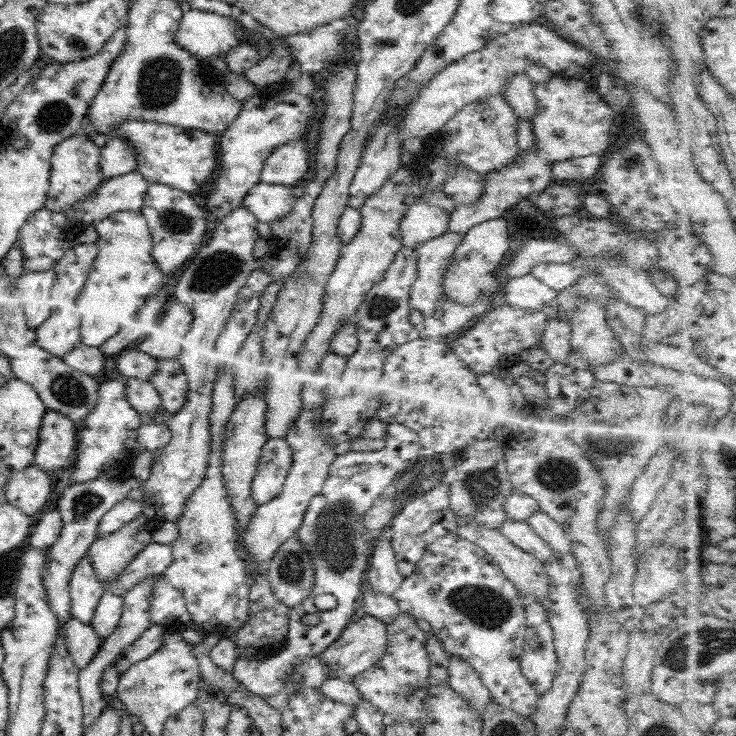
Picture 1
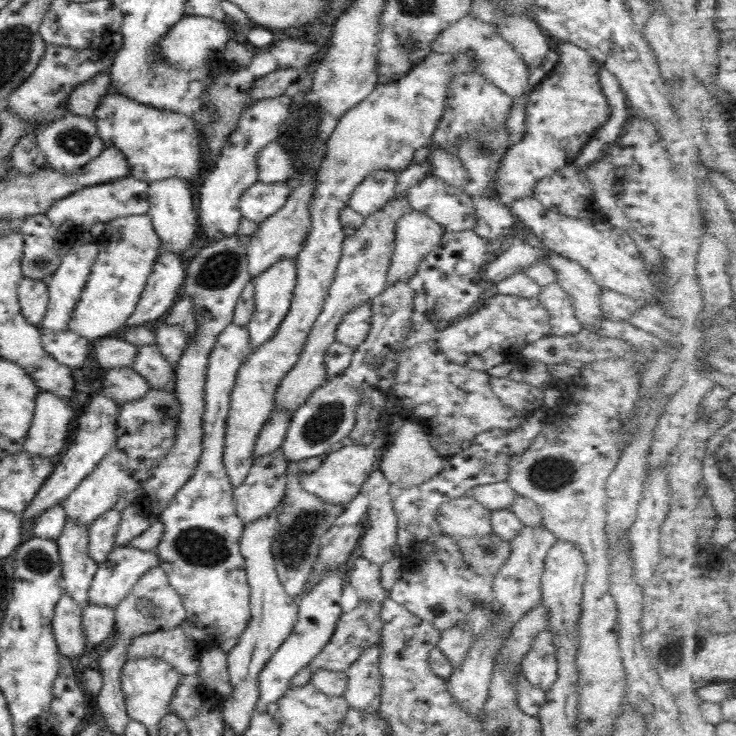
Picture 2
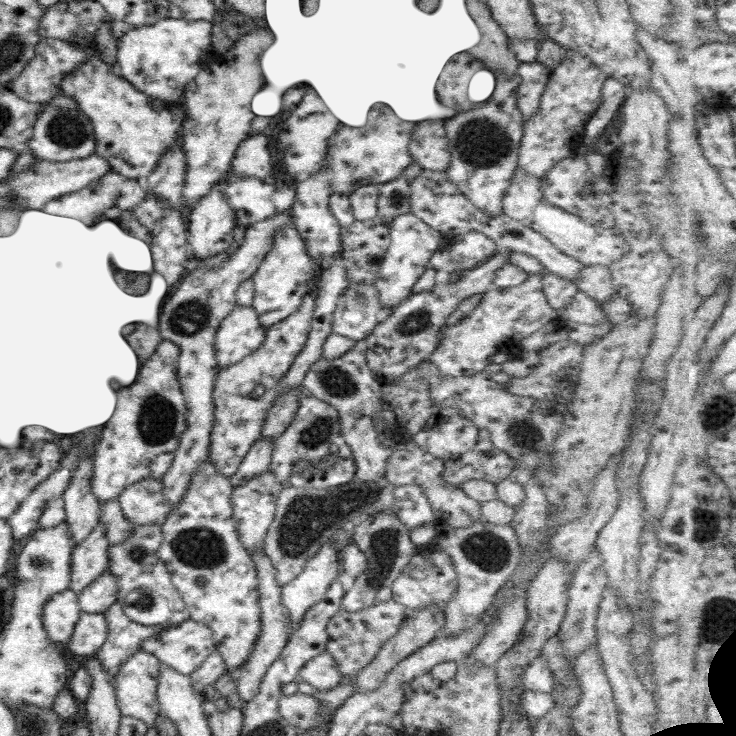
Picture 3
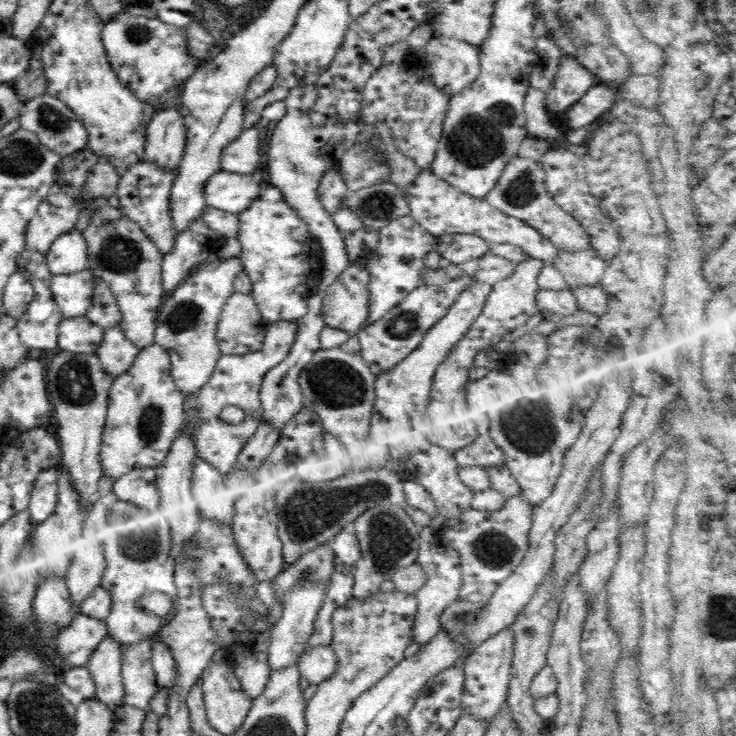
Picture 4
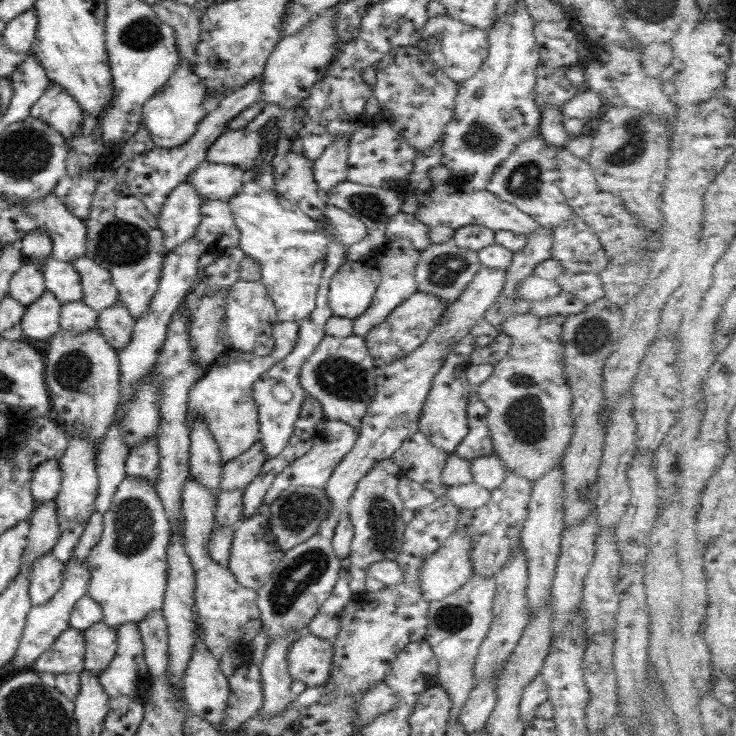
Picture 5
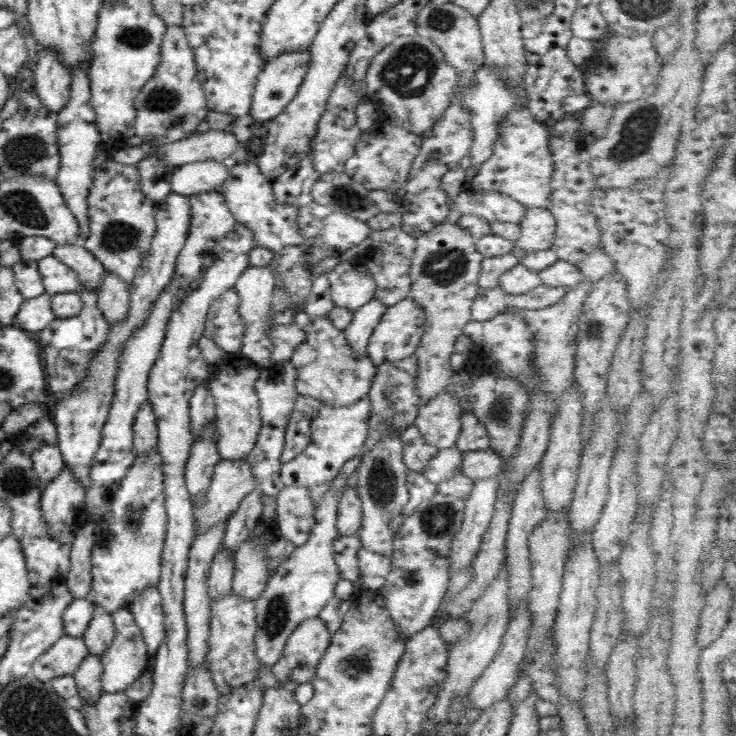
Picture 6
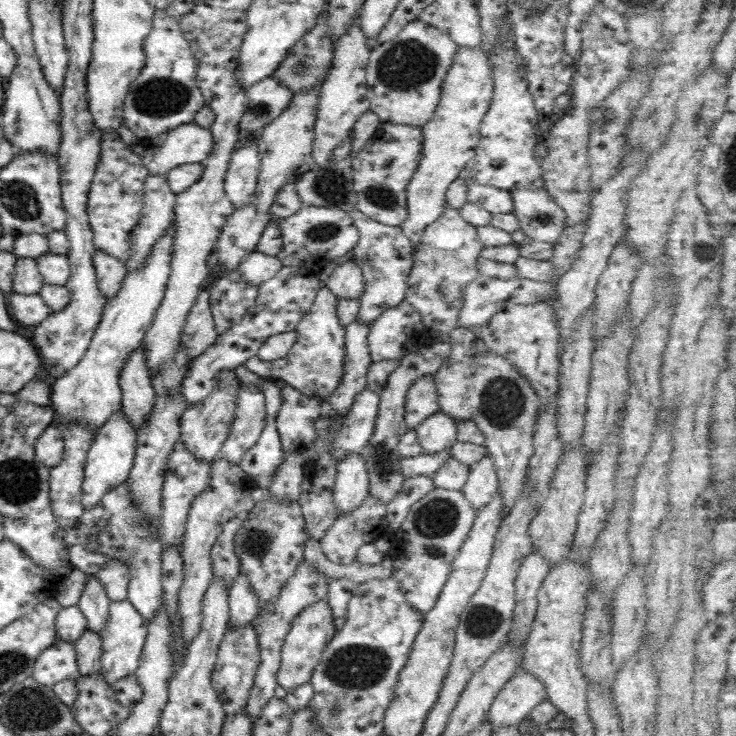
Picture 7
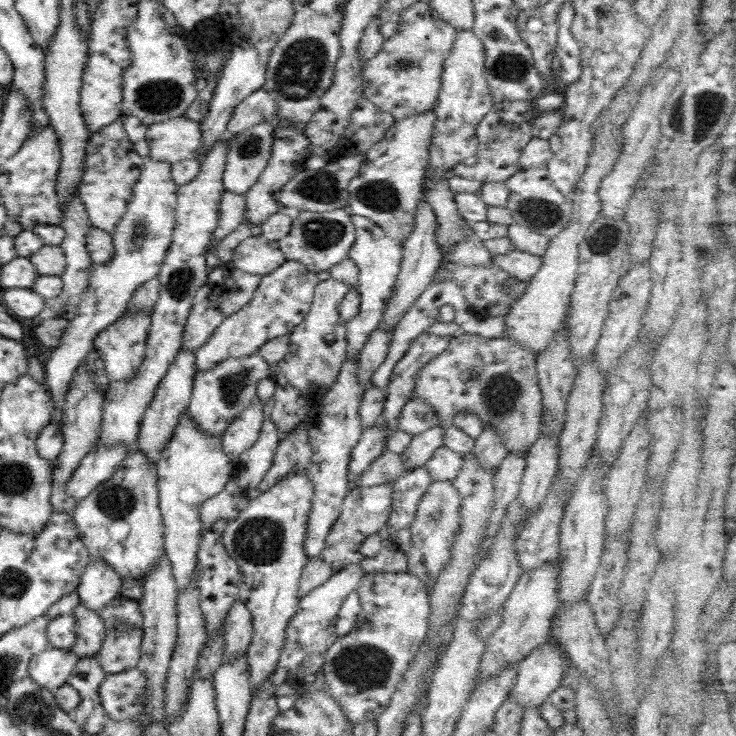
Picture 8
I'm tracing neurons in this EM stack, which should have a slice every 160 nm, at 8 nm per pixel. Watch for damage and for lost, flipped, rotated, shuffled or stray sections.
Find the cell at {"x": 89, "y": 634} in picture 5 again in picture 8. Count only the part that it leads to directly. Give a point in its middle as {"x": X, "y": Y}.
{"x": 99, "y": 584}

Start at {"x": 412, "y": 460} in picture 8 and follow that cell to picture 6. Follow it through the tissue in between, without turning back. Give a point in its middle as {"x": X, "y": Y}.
{"x": 439, "y": 420}

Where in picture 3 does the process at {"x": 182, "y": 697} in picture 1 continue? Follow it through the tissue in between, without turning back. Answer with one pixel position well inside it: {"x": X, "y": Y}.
{"x": 135, "y": 684}

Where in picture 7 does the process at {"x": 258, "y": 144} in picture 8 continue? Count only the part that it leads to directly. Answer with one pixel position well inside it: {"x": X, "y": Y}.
{"x": 241, "y": 178}

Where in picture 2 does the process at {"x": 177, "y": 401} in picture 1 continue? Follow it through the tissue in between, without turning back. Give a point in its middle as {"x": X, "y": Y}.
{"x": 159, "y": 374}

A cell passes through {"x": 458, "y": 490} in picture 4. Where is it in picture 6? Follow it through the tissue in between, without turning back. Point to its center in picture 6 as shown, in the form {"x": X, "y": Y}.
{"x": 416, "y": 453}

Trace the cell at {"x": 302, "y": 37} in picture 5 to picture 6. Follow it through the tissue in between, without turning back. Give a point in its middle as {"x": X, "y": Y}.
{"x": 282, "y": 76}

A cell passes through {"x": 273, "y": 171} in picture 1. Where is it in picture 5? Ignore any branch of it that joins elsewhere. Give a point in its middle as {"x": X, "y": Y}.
{"x": 237, "y": 148}

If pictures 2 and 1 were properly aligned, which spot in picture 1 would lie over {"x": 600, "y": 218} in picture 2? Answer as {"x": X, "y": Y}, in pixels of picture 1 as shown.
{"x": 596, "y": 217}

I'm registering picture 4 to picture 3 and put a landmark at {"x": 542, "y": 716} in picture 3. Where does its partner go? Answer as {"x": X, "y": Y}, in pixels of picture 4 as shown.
{"x": 547, "y": 714}

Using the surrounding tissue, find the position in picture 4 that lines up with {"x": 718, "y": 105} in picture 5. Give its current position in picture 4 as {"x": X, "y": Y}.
{"x": 713, "y": 107}

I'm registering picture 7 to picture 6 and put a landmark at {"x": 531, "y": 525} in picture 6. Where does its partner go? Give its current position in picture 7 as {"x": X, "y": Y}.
{"x": 531, "y": 525}

